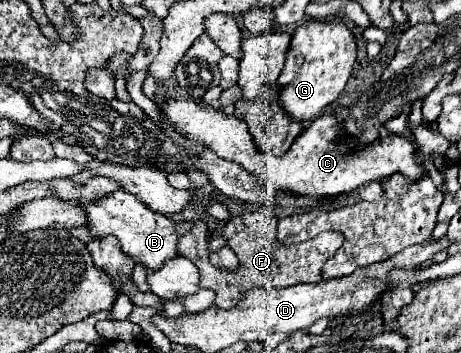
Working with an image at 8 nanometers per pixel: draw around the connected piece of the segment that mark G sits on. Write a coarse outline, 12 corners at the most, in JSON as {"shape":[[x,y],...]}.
{"shape":[[340,17],[304,21],[278,85],[290,117],[346,87],[356,39]]}

